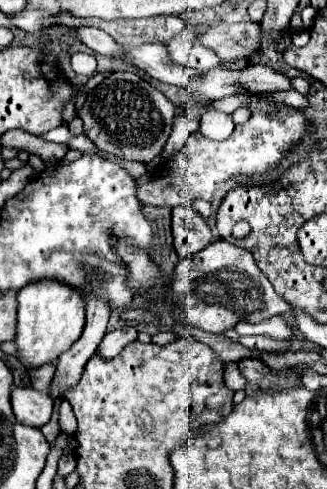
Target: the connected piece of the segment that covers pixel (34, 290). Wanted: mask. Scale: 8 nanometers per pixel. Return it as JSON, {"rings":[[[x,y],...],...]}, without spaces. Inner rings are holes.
{"rings":[[[37,281],[37,285],[25,285],[21,293],[17,293],[19,313],[17,313],[17,351],[19,361],[27,367],[39,367],[43,363],[49,363],[57,359],[61,353],[65,353],[79,337],[85,325],[85,301],[81,301],[81,293],[73,293],[69,285],[57,285],[57,281]]]}

